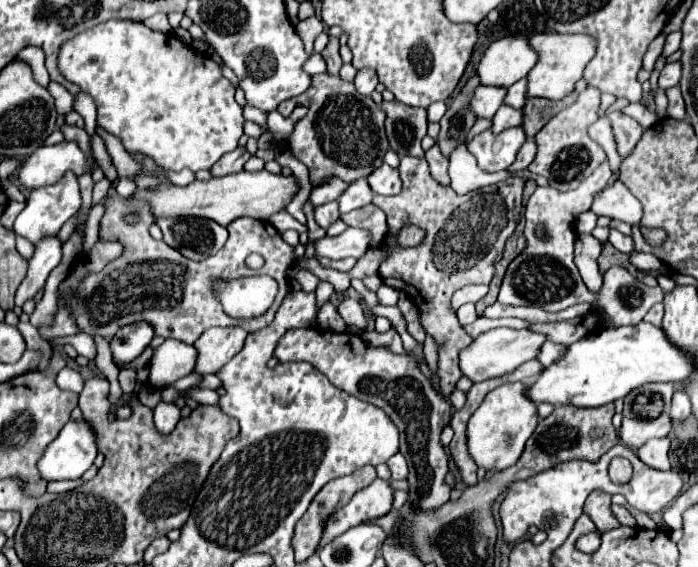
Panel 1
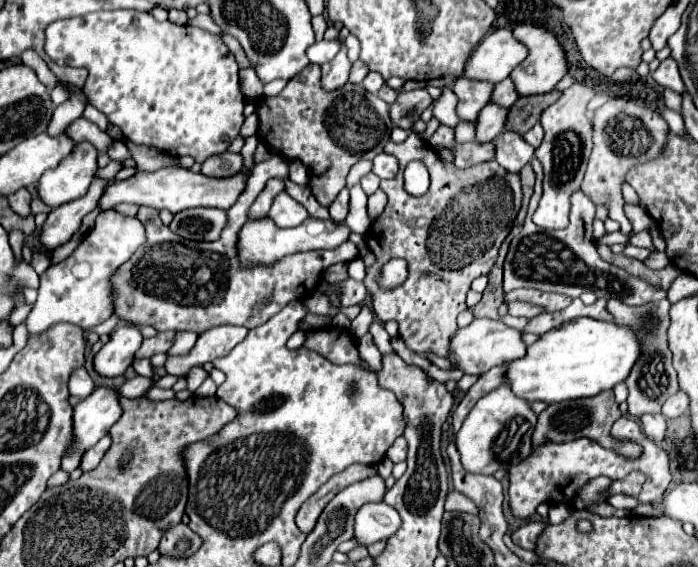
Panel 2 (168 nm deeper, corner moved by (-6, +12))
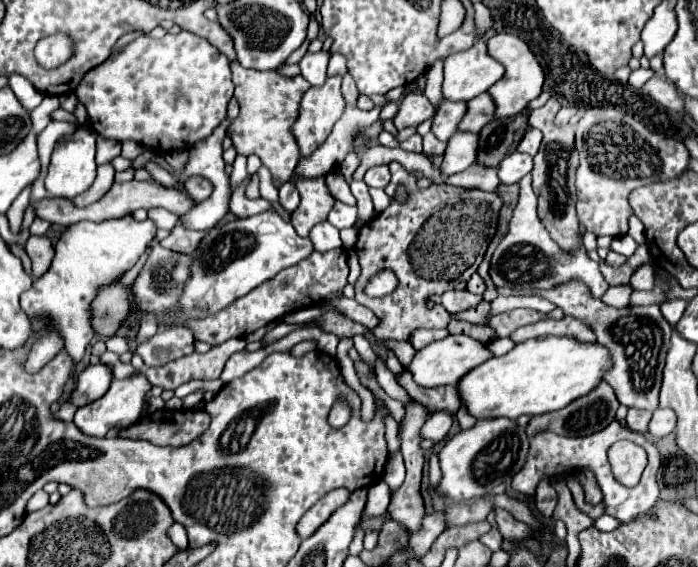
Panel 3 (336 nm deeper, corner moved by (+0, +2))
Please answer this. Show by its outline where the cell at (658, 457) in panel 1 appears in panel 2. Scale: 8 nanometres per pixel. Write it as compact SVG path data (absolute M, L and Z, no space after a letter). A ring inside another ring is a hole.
M642 414L640 416L642 430L648 438L662 442L666 436L666 418L662 414Z

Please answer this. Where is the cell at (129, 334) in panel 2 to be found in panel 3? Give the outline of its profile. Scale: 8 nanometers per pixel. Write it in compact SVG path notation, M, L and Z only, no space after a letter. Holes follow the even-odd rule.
M94 364L88 366L80 376L78 376L78 386L70 396L70 402L76 406L90 404L98 398L102 398L112 382L112 366L108 364Z

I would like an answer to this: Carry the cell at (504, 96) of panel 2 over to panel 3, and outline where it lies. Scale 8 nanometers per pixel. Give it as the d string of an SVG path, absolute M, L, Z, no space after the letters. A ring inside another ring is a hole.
M488 92L480 94L478 98L472 98L468 102L468 112L462 118L458 130L470 130L470 132L478 132L482 130L482 126L486 126L490 120L494 120L494 102L488 96Z

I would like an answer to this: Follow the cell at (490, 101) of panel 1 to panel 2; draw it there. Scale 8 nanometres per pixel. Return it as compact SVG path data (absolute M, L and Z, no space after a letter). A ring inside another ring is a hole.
M460 78L452 90L458 96L456 114L464 122L474 122L480 108L484 108L488 104L488 96L492 96L492 84L472 82L472 80L464 80L464 78Z

